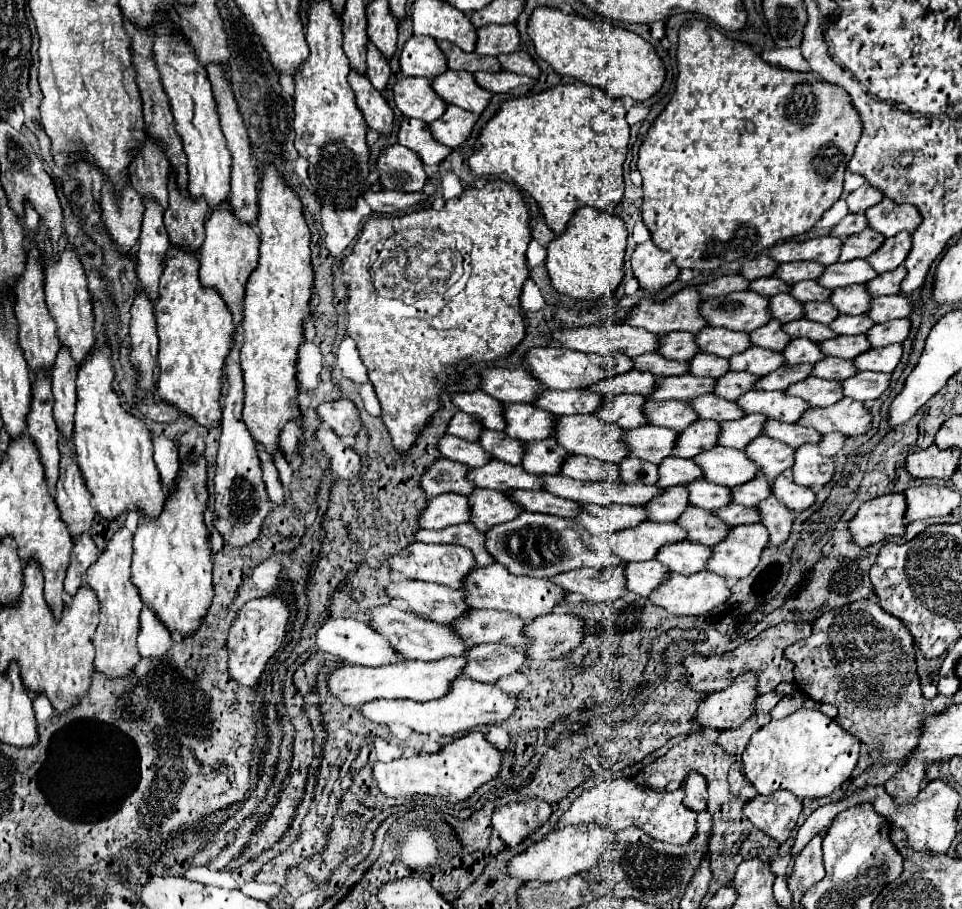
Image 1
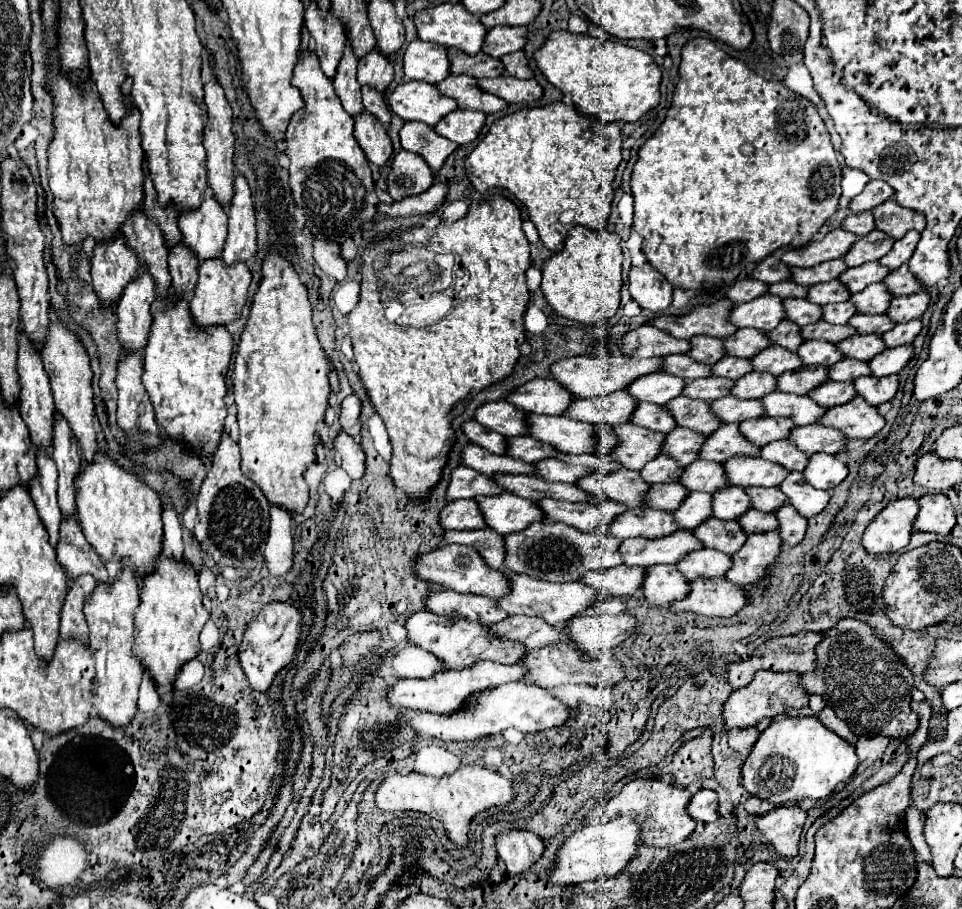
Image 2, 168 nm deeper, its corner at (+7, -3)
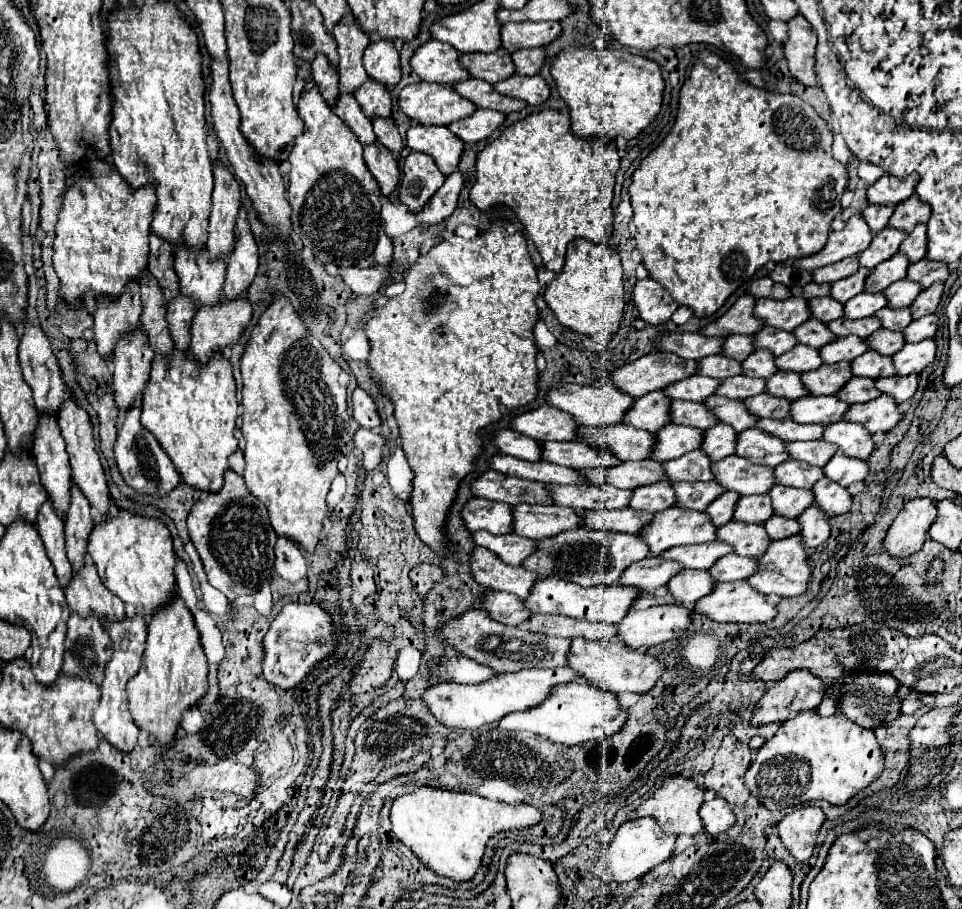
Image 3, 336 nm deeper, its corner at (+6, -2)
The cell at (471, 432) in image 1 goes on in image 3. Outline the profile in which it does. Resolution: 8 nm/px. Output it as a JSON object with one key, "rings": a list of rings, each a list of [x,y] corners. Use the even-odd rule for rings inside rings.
{"rings":[[[501,429],[495,433],[493,443],[499,447],[501,453],[525,459],[525,461],[541,461],[543,459],[543,445],[527,435],[521,435],[513,429]]]}

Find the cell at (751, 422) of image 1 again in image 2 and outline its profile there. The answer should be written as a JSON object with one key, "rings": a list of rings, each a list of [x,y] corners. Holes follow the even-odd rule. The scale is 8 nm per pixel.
{"rings":[[[760,416],[760,418],[740,422],[742,436],[748,442],[758,444],[758,446],[764,446],[764,444],[774,442],[774,440],[784,440],[792,428],[794,428],[792,420],[786,420],[786,418],[776,420],[776,418]]]}

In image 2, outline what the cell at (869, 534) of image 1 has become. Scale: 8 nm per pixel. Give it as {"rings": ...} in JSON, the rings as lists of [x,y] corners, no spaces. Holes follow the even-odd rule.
{"rings":[[[914,498],[892,500],[864,530],[862,546],[866,552],[884,554],[902,550],[910,542],[912,520],[916,514],[918,502]]]}

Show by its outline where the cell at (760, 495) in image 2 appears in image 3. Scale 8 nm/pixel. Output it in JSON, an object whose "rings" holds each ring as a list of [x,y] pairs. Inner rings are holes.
{"rings":[[[775,485],[771,491],[771,501],[773,509],[777,515],[783,517],[797,517],[805,507],[813,505],[813,493],[807,489],[795,489],[795,487],[785,487],[785,485]]]}

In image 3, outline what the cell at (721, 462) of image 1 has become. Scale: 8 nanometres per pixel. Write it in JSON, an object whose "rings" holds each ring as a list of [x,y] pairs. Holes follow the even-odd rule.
{"rings":[[[789,459],[787,463],[781,463],[775,467],[775,477],[777,477],[779,485],[811,489],[813,483],[817,483],[817,479],[825,477],[825,473],[821,467],[813,467],[809,463]]]}

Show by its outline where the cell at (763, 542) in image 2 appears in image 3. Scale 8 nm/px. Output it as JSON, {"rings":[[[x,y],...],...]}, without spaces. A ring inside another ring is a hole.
{"rings":[[[799,535],[791,539],[781,539],[781,541],[771,541],[767,553],[759,559],[761,571],[753,577],[749,577],[749,583],[759,591],[759,593],[773,593],[779,597],[799,597],[809,589],[811,581],[811,565],[809,565],[809,555],[805,551],[803,539]]]}

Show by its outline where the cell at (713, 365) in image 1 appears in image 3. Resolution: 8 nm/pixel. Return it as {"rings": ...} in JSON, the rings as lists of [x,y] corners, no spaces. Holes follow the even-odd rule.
{"rings":[[[755,351],[753,355],[749,355],[743,361],[743,373],[747,377],[771,377],[773,373],[777,373],[777,365],[775,365],[775,355],[771,351]]]}

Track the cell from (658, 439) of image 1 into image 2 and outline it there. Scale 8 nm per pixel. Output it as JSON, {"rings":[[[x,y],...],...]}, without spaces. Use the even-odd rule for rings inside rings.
{"rings":[[[674,428],[664,436],[660,454],[676,460],[678,464],[690,464],[698,458],[702,442],[704,442],[704,434],[698,434],[688,428]]]}

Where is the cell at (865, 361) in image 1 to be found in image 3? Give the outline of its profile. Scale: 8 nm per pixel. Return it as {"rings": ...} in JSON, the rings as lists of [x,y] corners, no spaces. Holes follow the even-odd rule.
{"rings":[[[925,339],[921,343],[907,343],[897,355],[893,355],[893,363],[897,369],[897,375],[909,375],[909,373],[921,373],[925,367],[929,367],[935,359],[935,341]]]}

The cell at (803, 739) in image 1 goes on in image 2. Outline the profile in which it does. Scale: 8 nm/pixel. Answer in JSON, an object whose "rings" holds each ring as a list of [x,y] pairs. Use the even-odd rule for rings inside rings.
{"rings":[[[816,716],[780,718],[780,720],[774,720],[760,734],[752,752],[744,760],[744,764],[742,764],[742,784],[752,796],[758,796],[760,800],[766,800],[774,806],[786,804],[790,800],[798,800],[798,798],[804,798],[804,796],[808,796],[812,800],[822,800],[822,798],[832,794],[832,790],[836,788],[838,782],[848,780],[854,774],[854,770],[858,768],[858,764],[860,764],[860,760],[854,752],[854,746],[848,740],[840,738],[838,734],[830,732]]]}

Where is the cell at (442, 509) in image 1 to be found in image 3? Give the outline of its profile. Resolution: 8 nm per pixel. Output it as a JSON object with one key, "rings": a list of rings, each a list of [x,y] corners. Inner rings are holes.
{"rings":[[[475,497],[463,507],[463,519],[471,533],[481,529],[493,535],[513,533],[513,507],[509,503]]]}

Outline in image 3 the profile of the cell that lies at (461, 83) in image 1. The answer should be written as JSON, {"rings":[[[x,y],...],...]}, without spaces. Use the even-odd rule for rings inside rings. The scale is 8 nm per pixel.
{"rings":[[[467,79],[463,83],[455,85],[455,91],[461,93],[465,99],[469,99],[471,103],[475,103],[477,107],[487,107],[487,109],[497,109],[503,111],[505,115],[513,113],[513,111],[521,111],[527,107],[527,103],[523,99],[515,99],[515,97],[507,97],[495,91],[495,87],[483,79]]]}

